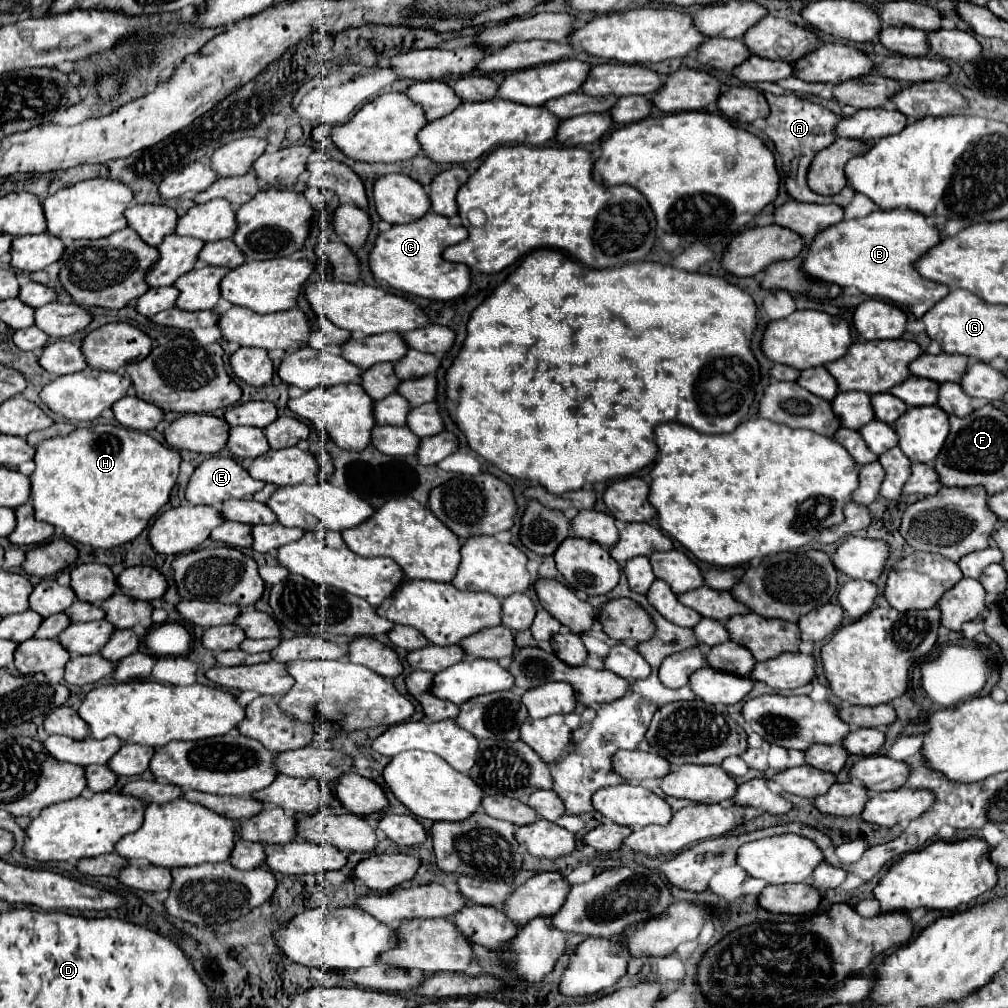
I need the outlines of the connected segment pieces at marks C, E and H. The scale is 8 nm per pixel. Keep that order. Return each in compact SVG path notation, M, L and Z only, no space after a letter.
M429 211L413 223L393 225L389 231L379 233L369 253L369 267L377 281L385 281L389 287L407 295L435 301L457 299L467 291L471 283L469 269L465 269L465 265L445 261L441 253L445 247L461 243L463 239L467 239L467 229L463 225L455 227L449 223L447 217Z
M209 457L189 477L185 499L191 505L217 507L227 499L243 499L261 491L265 483L253 481L233 457Z
M93 425L89 429L75 429L65 437L45 439L37 445L33 461L35 471L29 481L35 519L61 529L69 541L111 549L133 541L169 501L181 457L141 431L129 431L121 425Z

